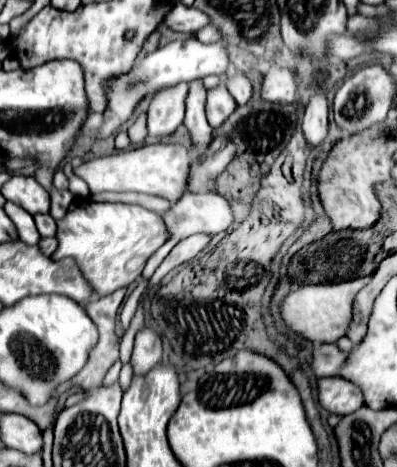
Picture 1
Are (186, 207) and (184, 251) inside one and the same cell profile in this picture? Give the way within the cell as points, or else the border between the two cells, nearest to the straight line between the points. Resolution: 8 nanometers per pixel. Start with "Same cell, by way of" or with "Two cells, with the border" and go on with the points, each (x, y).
Two cells, with the border (151, 279), (157, 268), (163, 263), (163, 260), (169, 255), (169, 252), (181, 240), (197, 234), (206, 234), (214, 238)

